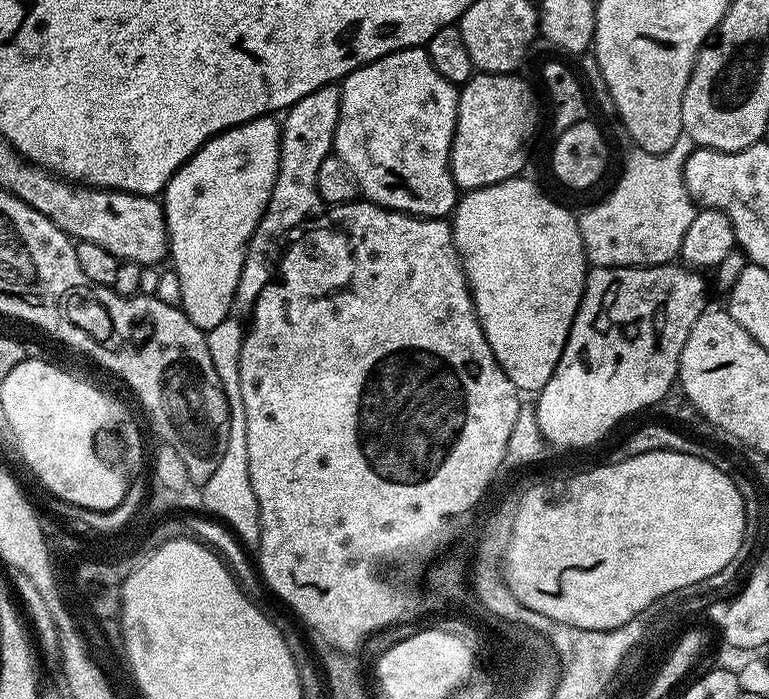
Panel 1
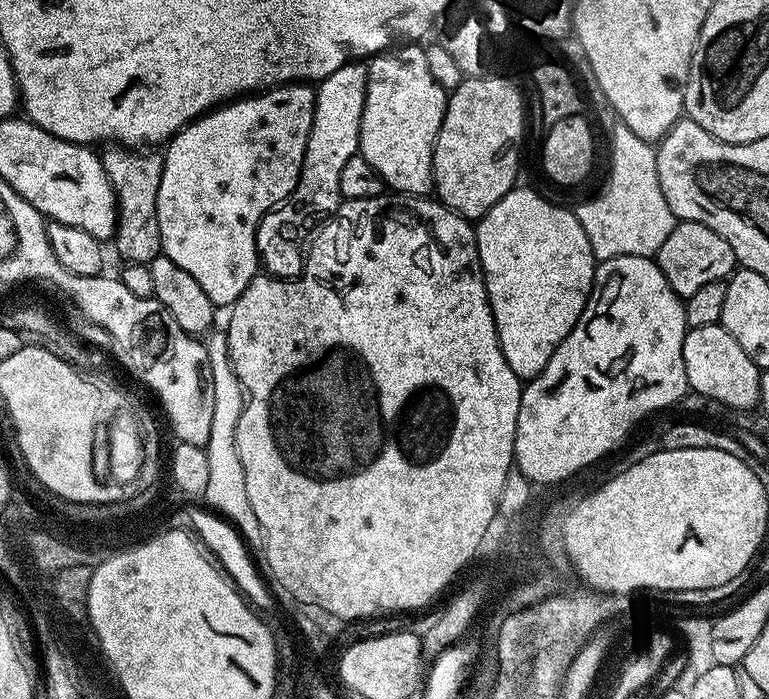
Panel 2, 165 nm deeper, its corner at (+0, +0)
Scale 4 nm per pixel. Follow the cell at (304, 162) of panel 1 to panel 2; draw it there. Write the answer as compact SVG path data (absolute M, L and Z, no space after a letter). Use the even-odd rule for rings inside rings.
M353 62L338 66L334 74L315 85L316 101L310 126L310 138L306 142L302 170L295 190L281 205L286 212L300 212L304 226L313 227L313 220L322 222L337 211L342 203L339 175L351 156L360 150L360 123L362 106L366 104L366 82L368 66L364 62Z

